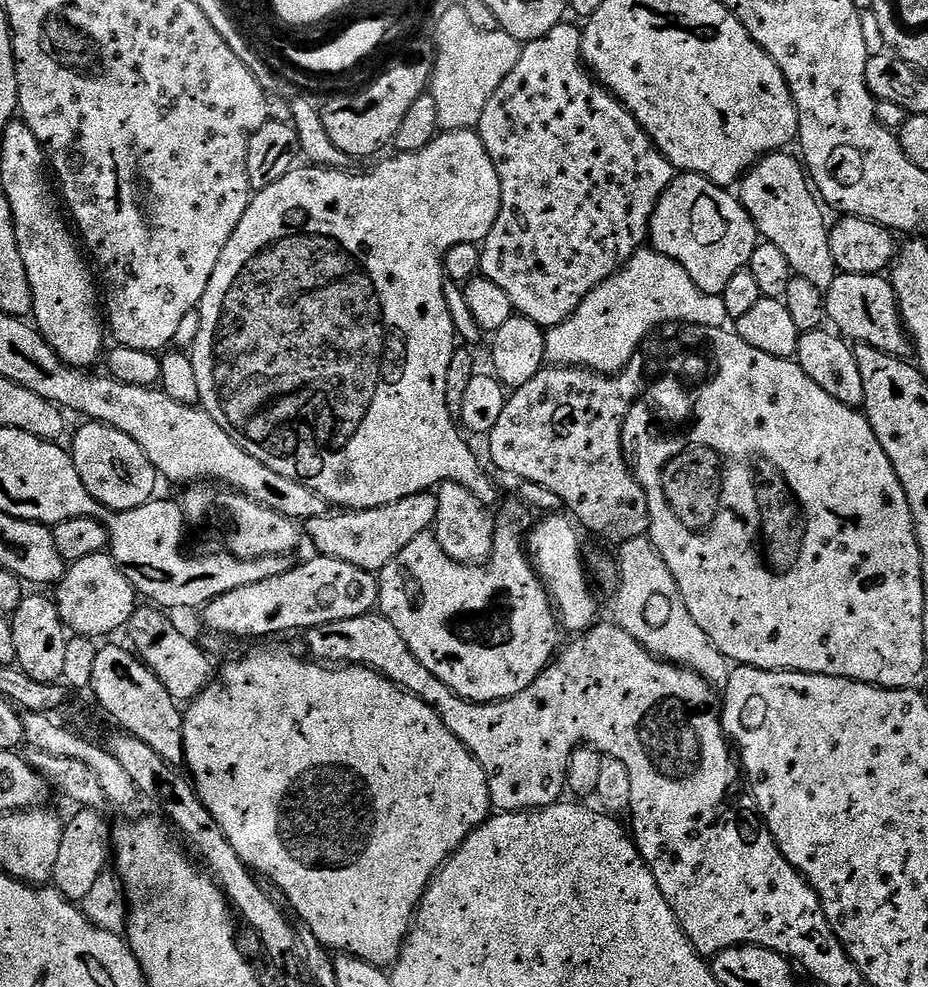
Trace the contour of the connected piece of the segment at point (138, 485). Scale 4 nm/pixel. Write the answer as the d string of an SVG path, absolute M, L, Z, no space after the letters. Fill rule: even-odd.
M84 422L70 443L70 451L86 490L105 508L113 512L130 511L157 495L158 473L155 466L148 461L138 442L122 434L122 430L111 428L108 424Z

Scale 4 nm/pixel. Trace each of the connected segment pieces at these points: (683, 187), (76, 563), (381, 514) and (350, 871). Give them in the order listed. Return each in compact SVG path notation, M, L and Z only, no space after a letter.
M693 172L677 175L671 186L662 194L658 206L652 215L650 225L651 247L666 258L678 262L682 270L690 276L694 286L707 296L723 296L726 282L734 278L734 274L745 271L758 243L756 223L750 218L743 204L729 189L720 188L706 177Z
M104 552L90 554L90 558L71 561L64 577L55 585L54 592L54 603L65 629L76 636L101 638L100 636L108 636L119 628L120 631L127 629L130 618L138 607L136 588Z
M431 491L420 492L390 506L348 510L336 515L340 516L329 514L307 520L306 536L312 539L313 546L317 548L315 551L332 560L341 560L350 566L379 574L399 552L414 542L414 538L418 538L418 534L429 531L435 525L436 498Z
M252 652L249 656L238 661L237 664L226 665L224 668L224 684L216 682L205 688L203 694L191 701L184 712L184 764L190 773L190 779L196 793L200 796L200 801L206 806L206 810L210 810L210 814L214 814L214 822L218 822L218 826L222 826L222 834L226 834L230 846L234 846L234 850L238 850L238 858L242 858L242 862L247 868L255 870L261 877L264 875L266 879L273 880L284 891L289 906L296 911L297 917L295 916L295 919L297 921L300 919L299 923L313 932L322 947L336 954L353 956L362 962L370 962L376 968L388 970L400 958L400 949L403 948L404 941L408 938L408 933L414 923L416 909L420 907L420 900L424 897L428 885L431 884L432 877L444 867L448 857L463 844L464 839L473 830L479 828L485 820L489 819L493 807L490 790L488 789L488 776L482 770L482 766L478 761L473 758L472 751L444 725L440 715L429 704L422 702L416 696L411 696L410 693L405 692L403 688L399 688L392 680L387 680L379 672L363 666L340 666L335 668L325 666L320 662L311 663L307 664L306 661L299 660L296 656L283 656L280 652Z

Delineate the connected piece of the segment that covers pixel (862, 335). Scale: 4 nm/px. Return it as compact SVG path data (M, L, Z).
M853 272L838 274L827 290L826 303L828 305L828 320L831 323L836 323L835 331L843 339L856 344L868 344L871 348L877 348L880 352L888 352L891 356L903 357L907 348L909 351L910 337L903 320L900 319L900 304L896 300L896 291L892 288L891 279L880 274L874 276L863 276Z

